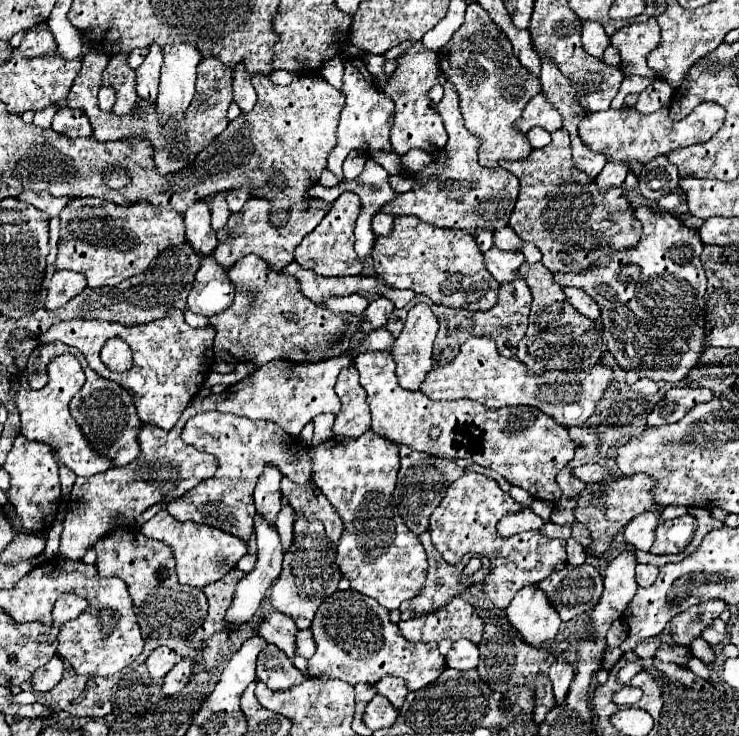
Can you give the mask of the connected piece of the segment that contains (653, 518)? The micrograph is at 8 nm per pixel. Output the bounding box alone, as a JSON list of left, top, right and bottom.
[624,511,660,551]

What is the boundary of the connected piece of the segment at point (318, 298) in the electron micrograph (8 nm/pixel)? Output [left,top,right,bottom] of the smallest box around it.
[284,261,416,307]

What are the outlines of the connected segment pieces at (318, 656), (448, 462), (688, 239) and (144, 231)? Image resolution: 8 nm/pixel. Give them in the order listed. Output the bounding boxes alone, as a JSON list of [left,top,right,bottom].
[[308,591,446,691],[394,445,510,535],[554,205,706,383],[56,197,184,287]]

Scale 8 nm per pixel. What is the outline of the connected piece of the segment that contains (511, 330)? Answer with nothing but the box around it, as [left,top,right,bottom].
[386,275,532,367]

